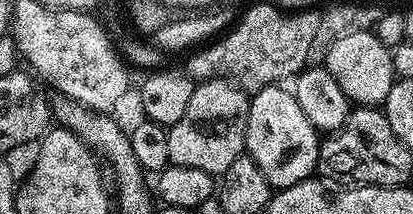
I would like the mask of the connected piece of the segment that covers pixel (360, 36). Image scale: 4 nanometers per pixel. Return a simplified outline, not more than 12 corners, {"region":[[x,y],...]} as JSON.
{"region":[[364,29],[329,45],[323,64],[354,106],[384,106],[393,50]]}

